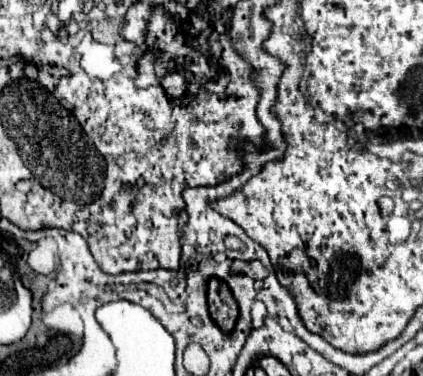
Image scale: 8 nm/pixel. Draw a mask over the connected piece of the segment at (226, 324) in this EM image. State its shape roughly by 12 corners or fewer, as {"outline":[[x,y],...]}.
{"outline":[[216,277],[208,281],[208,307],[224,333],[238,319],[230,287]]}

